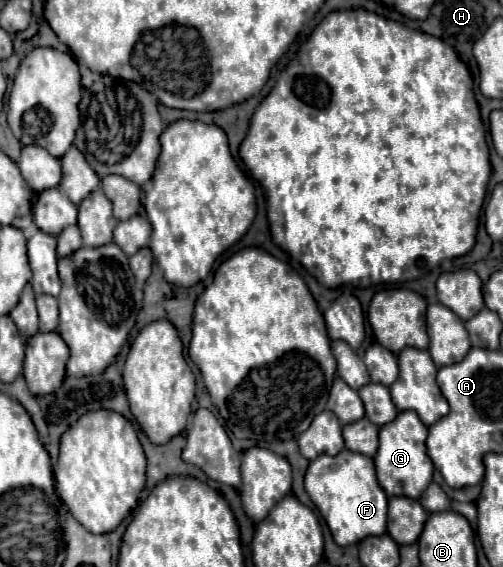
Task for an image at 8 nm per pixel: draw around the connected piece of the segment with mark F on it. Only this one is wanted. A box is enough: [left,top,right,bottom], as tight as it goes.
[305,449,387,545]

